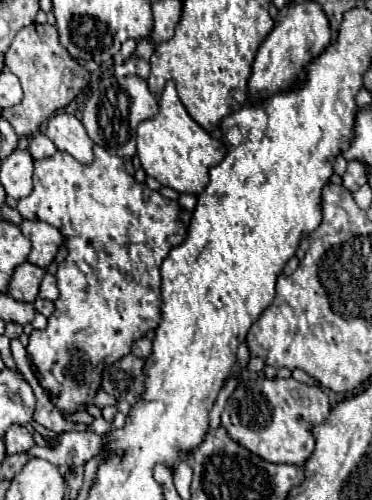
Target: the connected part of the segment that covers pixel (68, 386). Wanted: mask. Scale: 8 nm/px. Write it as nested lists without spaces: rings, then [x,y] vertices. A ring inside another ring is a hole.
[[[94,146],[94,162],[90,166],[80,164],[78,160],[74,160],[70,154],[66,152],[56,152],[50,158],[44,158],[40,162],[34,162],[34,190],[30,196],[18,200],[16,210],[22,214],[22,218],[26,220],[42,220],[48,222],[50,226],[58,228],[64,236],[66,236],[66,248],[68,248],[68,258],[64,260],[64,264],[58,266],[56,272],[56,280],[58,280],[58,290],[60,290],[60,298],[54,302],[56,310],[54,314],[48,318],[48,326],[46,330],[34,330],[30,334],[30,344],[28,344],[28,354],[32,356],[42,380],[40,386],[44,390],[50,390],[52,394],[56,394],[56,398],[52,400],[56,404],[56,408],[62,414],[72,414],[76,410],[84,410],[84,404],[92,404],[92,394],[96,390],[100,390],[100,372],[106,364],[106,358],[122,358],[124,354],[130,352],[134,340],[142,338],[148,330],[156,328],[156,322],[160,322],[160,262],[168,256],[168,250],[172,246],[178,246],[180,242],[184,242],[184,234],[186,234],[186,226],[180,224],[178,214],[178,202],[164,198],[160,192],[150,190],[146,184],[138,184],[126,170],[124,170],[124,160],[118,156],[108,154],[104,148]]]

